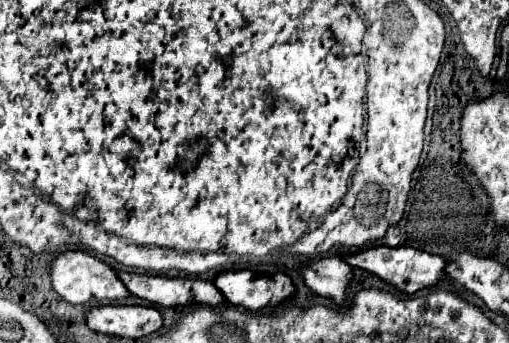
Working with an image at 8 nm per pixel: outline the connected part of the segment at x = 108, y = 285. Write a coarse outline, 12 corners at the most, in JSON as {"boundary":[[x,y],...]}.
{"boundary":[[82,250],[50,262],[70,304],[130,296],[108,264]]}

